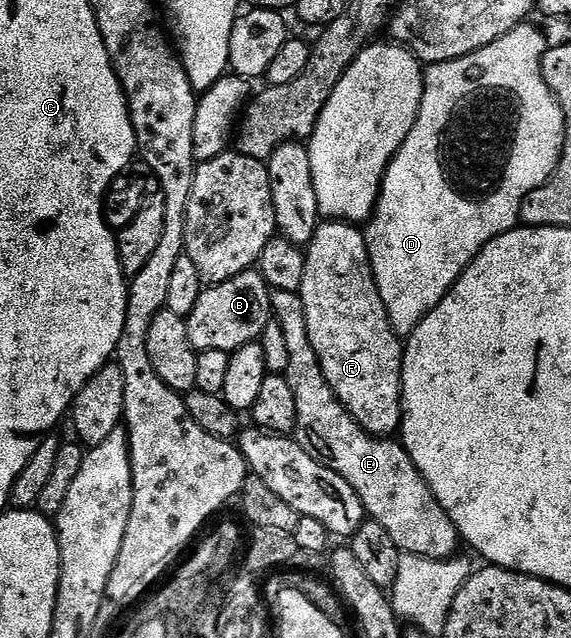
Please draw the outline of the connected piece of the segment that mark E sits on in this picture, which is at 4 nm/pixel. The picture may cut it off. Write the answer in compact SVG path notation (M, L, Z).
M270 290L269 296L273 306L273 319L283 329L283 338L287 340L289 360L283 374L291 385L291 393L295 393L295 409L297 410L295 438L299 446L307 449L307 453L311 453L311 457L316 463L327 465L327 469L339 473L339 477L343 477L343 481L347 481L347 485L351 485L351 489L355 489L355 497L359 497L366 516L379 521L379 525L383 525L383 529L387 529L391 541L395 541L395 545L401 552L428 559L454 558L458 554L457 543L459 544L455 525L451 521L451 517L447 517L443 505L439 505L439 501L431 493L427 481L417 472L417 467L411 461L405 448L392 438L367 434L353 420L351 413L347 413L347 409L339 401L339 397L333 392L331 385L327 385L327 381L323 377L323 369L315 357L315 349L311 349L311 337L307 337L307 317L300 294Z

